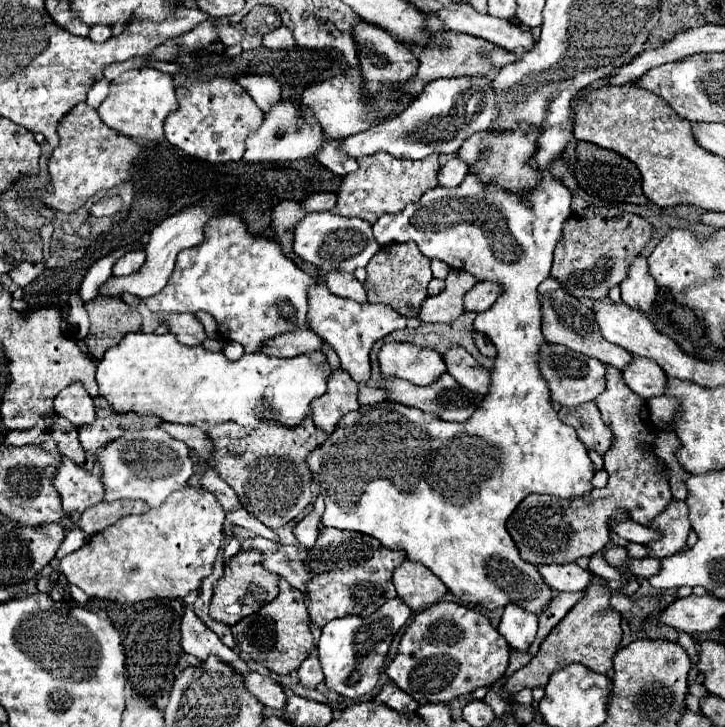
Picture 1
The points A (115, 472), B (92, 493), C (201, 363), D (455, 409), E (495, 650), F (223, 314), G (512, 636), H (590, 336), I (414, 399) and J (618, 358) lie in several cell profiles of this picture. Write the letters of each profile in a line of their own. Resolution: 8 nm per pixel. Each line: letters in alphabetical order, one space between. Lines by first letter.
A
B
C
D I
E
F
G
H J

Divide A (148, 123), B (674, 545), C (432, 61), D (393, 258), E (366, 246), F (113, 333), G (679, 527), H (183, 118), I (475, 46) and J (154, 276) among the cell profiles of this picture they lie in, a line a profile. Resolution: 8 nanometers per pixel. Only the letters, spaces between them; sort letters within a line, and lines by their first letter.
A
B G
C I
D
E
F
H
J

